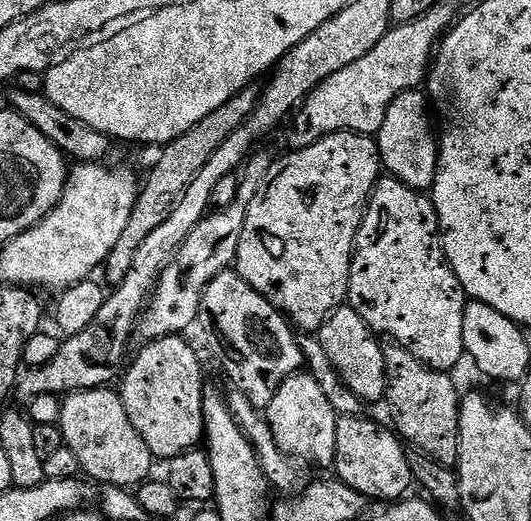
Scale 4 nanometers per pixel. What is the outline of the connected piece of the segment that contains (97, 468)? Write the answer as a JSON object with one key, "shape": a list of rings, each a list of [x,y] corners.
{"shape":[[[114,388],[76,390],[65,395],[57,426],[62,430],[64,445],[76,456],[79,471],[87,479],[102,482],[103,487],[137,488],[151,477],[150,469],[156,465],[156,459],[140,432],[132,428],[121,393],[110,389]]]}

